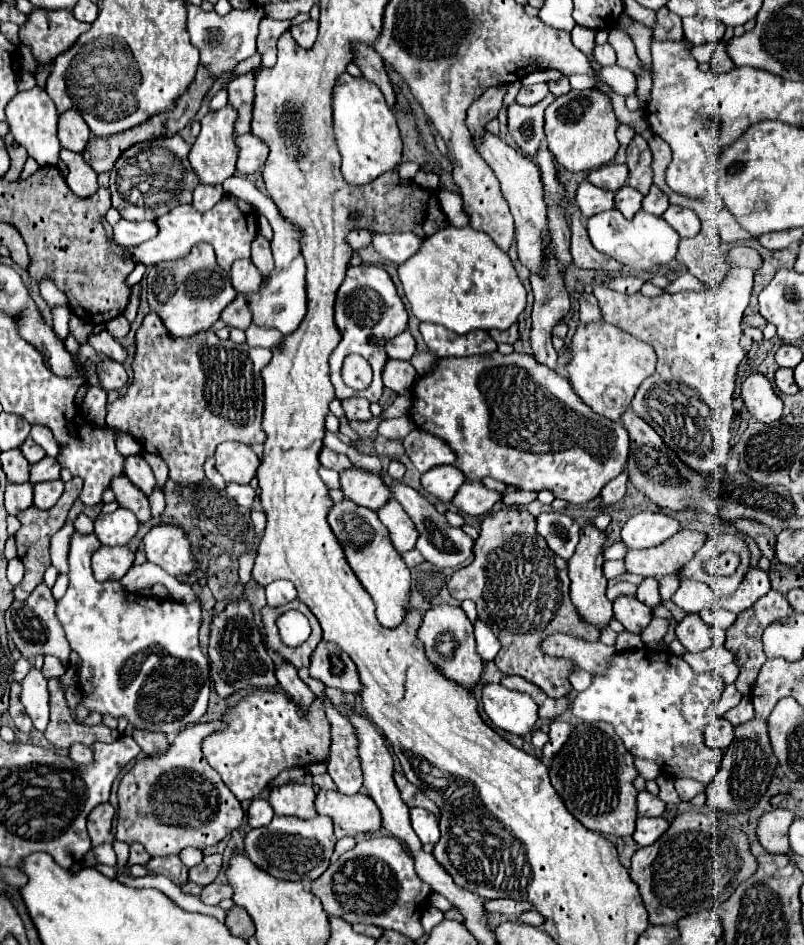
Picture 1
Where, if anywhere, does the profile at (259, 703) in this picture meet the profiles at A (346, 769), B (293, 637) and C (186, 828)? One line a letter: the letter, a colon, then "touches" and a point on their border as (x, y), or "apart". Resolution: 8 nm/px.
A: touches (328, 723)
B: apart
C: touches (214, 768)

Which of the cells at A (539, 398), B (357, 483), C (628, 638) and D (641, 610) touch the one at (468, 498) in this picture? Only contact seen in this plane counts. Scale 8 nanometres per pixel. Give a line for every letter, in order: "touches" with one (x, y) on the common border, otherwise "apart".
A: touches (473, 481)
B: apart
C: apart
D: apart

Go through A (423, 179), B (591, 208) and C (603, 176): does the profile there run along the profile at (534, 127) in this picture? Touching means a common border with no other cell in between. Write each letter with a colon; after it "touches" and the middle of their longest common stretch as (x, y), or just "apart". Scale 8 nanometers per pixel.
A: apart
B: apart
C: apart

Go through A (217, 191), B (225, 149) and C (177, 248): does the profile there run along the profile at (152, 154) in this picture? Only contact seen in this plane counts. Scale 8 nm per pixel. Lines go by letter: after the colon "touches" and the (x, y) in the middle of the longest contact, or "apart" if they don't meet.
A: touches (193, 193)
B: touches (192, 166)
C: touches (172, 208)

